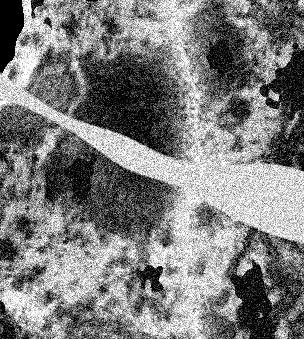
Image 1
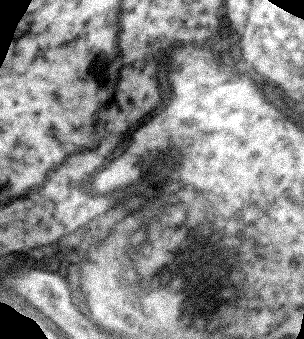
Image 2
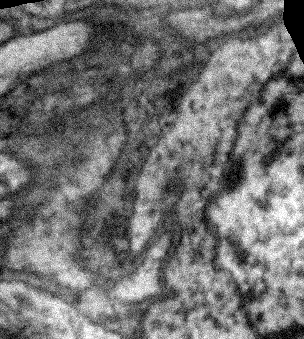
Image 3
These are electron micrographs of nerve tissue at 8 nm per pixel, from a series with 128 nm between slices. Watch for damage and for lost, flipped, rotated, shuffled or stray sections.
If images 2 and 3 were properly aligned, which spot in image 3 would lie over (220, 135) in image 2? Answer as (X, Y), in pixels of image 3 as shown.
(110, 259)

